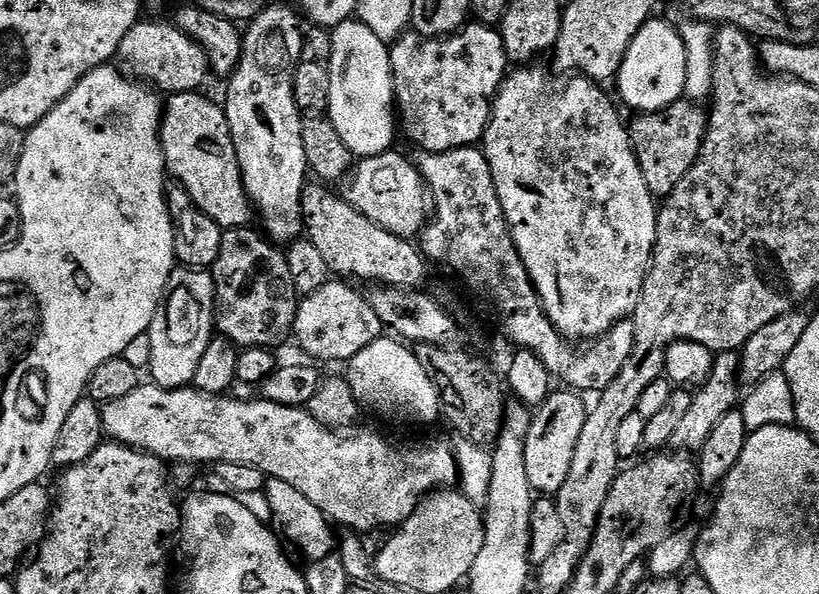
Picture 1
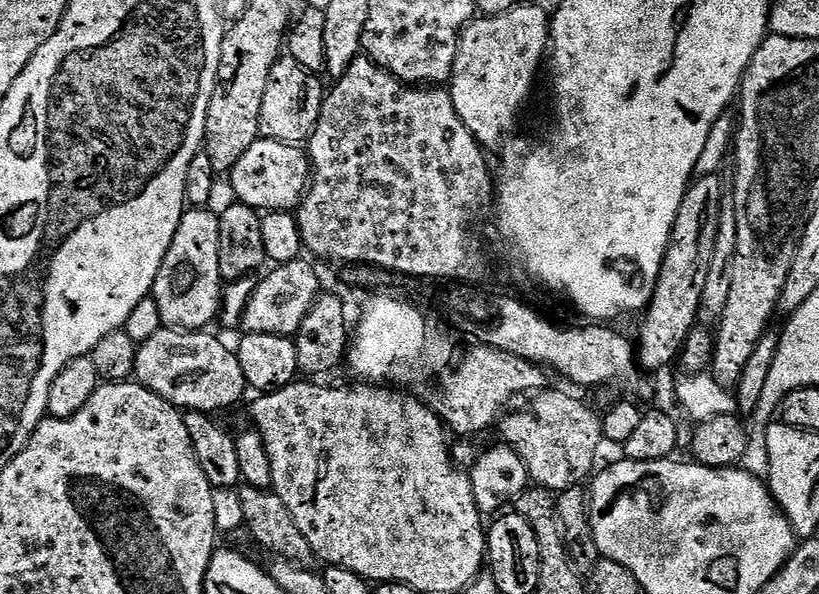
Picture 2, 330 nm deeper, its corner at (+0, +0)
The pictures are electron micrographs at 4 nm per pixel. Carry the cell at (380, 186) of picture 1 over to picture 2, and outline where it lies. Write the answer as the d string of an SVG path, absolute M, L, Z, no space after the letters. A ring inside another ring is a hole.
M261 138L238 158L238 166L230 173L232 192L237 201L257 210L292 212L299 208L300 201L312 179L312 166L307 151L295 144L283 144L277 140Z

